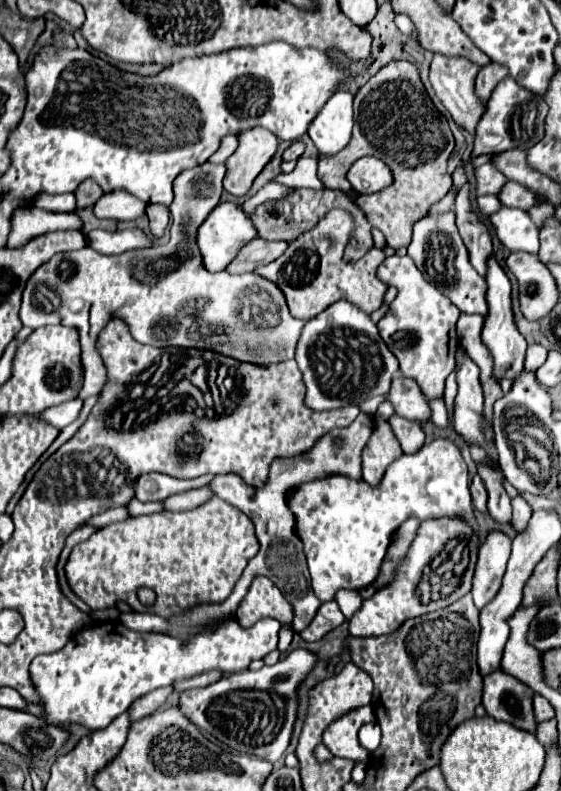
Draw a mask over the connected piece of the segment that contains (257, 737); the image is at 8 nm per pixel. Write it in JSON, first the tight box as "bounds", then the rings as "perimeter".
{"bounds":[179,647,319,763],"perimeter":[[[301,647],[293,649],[273,667],[265,665],[259,671],[245,669],[225,675],[213,685],[183,691],[179,695],[179,709],[193,725],[207,731],[227,747],[275,763],[291,743],[299,707],[297,689],[315,669],[317,661],[319,655],[313,651]]]}

